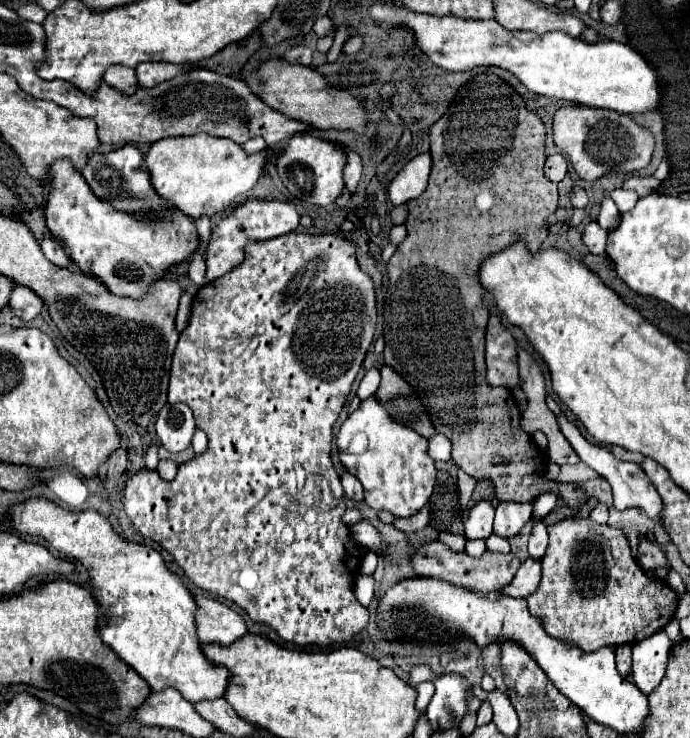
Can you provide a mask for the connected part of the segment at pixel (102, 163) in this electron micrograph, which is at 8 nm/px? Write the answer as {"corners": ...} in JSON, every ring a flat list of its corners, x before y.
{"corners":[[125,145,125,147,121,147,117,151,109,151,109,153,93,151,89,155,85,171,81,171,81,173,99,199,109,201,115,209,143,217,147,213,155,213,161,209,161,205,159,205,161,197,157,193,153,193,149,173,139,169,141,159,143,159,143,153,133,145]]}

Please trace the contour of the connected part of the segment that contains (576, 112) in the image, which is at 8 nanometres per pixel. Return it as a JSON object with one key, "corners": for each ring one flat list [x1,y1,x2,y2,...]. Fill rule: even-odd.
{"corners":[[561,107,553,117,553,143,569,155,575,171,585,181,595,181,609,171,631,173,643,169,651,161,653,135,631,121,627,115,609,109]]}

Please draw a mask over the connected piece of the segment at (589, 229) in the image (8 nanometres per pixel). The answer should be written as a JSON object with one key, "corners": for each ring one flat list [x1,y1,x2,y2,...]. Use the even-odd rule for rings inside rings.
{"corners":[[587,223,583,229,583,243,591,253,605,253,607,231,601,229,597,223]]}

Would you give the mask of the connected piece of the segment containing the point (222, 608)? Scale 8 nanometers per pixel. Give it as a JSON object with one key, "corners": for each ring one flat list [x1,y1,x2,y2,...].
{"corners":[[195,595,195,603,195,625,201,643,231,645,235,639,245,635,243,617,229,609,225,603,219,603,217,599,205,595]]}

